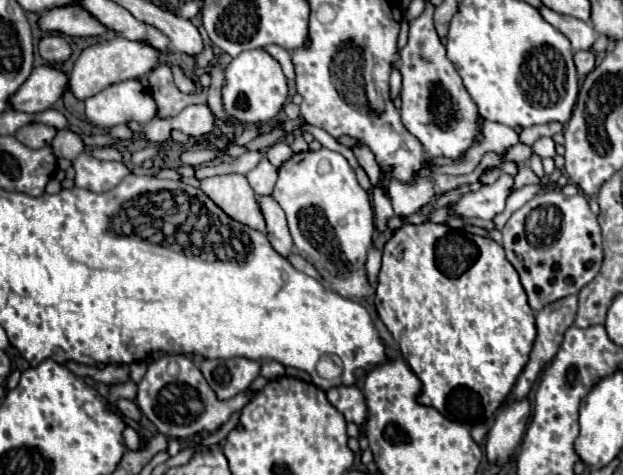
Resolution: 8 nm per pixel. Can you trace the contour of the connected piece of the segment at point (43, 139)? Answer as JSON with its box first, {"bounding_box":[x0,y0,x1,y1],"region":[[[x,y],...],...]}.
{"bounding_box":[17,123,57,149],"region":[[[31,123],[31,125],[25,125],[21,127],[21,131],[17,131],[17,141],[25,143],[25,147],[29,149],[41,149],[41,147],[47,147],[53,137],[55,137],[57,129],[53,127],[45,127],[43,123]]]}

